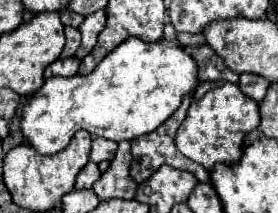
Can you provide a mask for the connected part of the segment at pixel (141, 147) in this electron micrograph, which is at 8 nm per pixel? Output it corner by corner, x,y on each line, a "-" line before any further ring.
191,94
185,96
185,102
181,102
181,106
175,110
175,114
173,114
173,118
169,118
169,122
161,124
153,134
145,134
145,138
133,138
133,142
129,142
129,144
131,144
131,156
133,156
129,168
131,168
131,178
133,178
137,184
149,180
149,176
151,176
153,172
157,172
159,166
163,166
163,164
169,164
169,166
179,168
179,170
189,170
189,172
195,174
195,178
197,178
199,182
211,182
211,180
209,180
209,172
207,172
203,166
197,166
193,160
185,158
185,156
177,150
177,146
175,146
177,126
183,122
189,104
191,104

